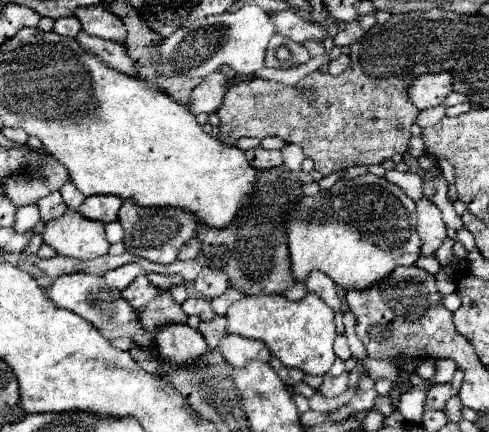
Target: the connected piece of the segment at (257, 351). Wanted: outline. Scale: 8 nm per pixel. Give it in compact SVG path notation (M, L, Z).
M235 334L223 336L217 350L227 360L227 364L231 364L233 368L245 368L251 360L269 362L271 358L271 352L261 340L249 340L249 338L235 336Z

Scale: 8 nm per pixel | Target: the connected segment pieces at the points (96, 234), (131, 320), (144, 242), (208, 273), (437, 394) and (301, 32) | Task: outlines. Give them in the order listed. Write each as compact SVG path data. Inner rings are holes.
M67 208L61 218L47 222L43 240L51 248L55 248L57 254L77 260L99 258L107 254L110 247L103 224L89 220L71 208Z
M65 274L55 278L55 282L47 288L47 298L53 300L59 308L75 312L77 316L89 320L105 338L119 338L119 336L127 336L129 340L137 340L137 342L145 342L145 334L143 328L137 322L137 316L133 312L133 308L117 294L113 294L107 284L103 282L101 276L95 274Z
M125 200L119 210L119 222L125 230L125 248L127 252L135 252L135 256L141 256L151 262L159 264L171 264L177 260L177 252L183 244L189 242L189 238L195 236L197 222L195 216L181 208L139 208L135 202Z
M203 268L197 276L197 280L193 282L193 288L197 290L197 294L201 294L207 300L219 298L227 288L229 288L229 280L225 276L225 272L221 270L211 270L211 268Z
M455 370L451 382L439 384L439 386L431 388L431 392L427 394L425 406L427 406L427 408L435 408L435 410L443 410L445 402L447 402L449 398L453 398L453 396L459 392L461 384L463 384L463 370Z
M273 10L273 12L269 12L269 16L275 20L277 30L283 36L289 36L295 42L303 42L307 38L323 40L323 36L325 36L321 26L317 26L315 22L309 22L309 20L301 18L301 16L297 16L291 10Z

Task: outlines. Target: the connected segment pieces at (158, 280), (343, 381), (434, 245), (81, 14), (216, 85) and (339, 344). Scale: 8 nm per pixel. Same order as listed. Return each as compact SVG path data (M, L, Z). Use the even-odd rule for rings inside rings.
M149 274L147 278L151 280L151 284L155 284L155 286L161 288L161 290L169 290L169 288L173 288L173 286L185 284L183 278L177 276L177 274L175 274L175 276L167 276L167 274Z
M343 372L343 374L337 376L337 378L331 378L329 374L325 374L323 378L325 378L325 380L323 380L323 386L319 388L319 392L321 392L325 398L335 398L335 396L339 396L339 394L347 388L349 374Z
M419 200L417 214L419 214L417 234L423 242L419 256L433 256L437 248L443 244L443 240L447 238L447 228L441 220L441 212L431 200Z
M103 4L91 8L79 8L79 12L75 12L75 18L81 22L83 30L91 36L99 36L115 42L123 42L125 38L123 22L113 12L103 8Z
M215 72L215 74L203 78L203 82L191 92L187 108L193 114L215 112L219 108L219 104L223 102L227 88L229 88L229 84L221 72Z
M339 334L339 336L337 336L337 340L335 340L335 354L337 354L337 358L341 358L343 362L351 358L351 350L349 350L349 344L347 344L345 334Z

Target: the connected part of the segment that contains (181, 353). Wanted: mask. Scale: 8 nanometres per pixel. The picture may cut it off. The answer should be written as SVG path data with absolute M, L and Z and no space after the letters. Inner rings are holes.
M171 324L159 328L157 348L161 358L175 368L193 364L199 356L203 356L209 350L201 332L185 324Z

